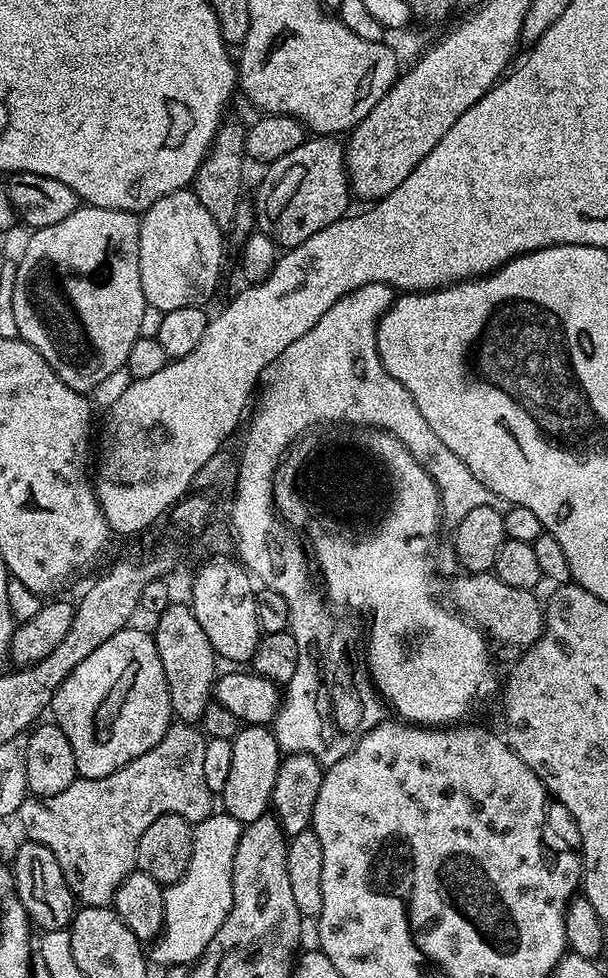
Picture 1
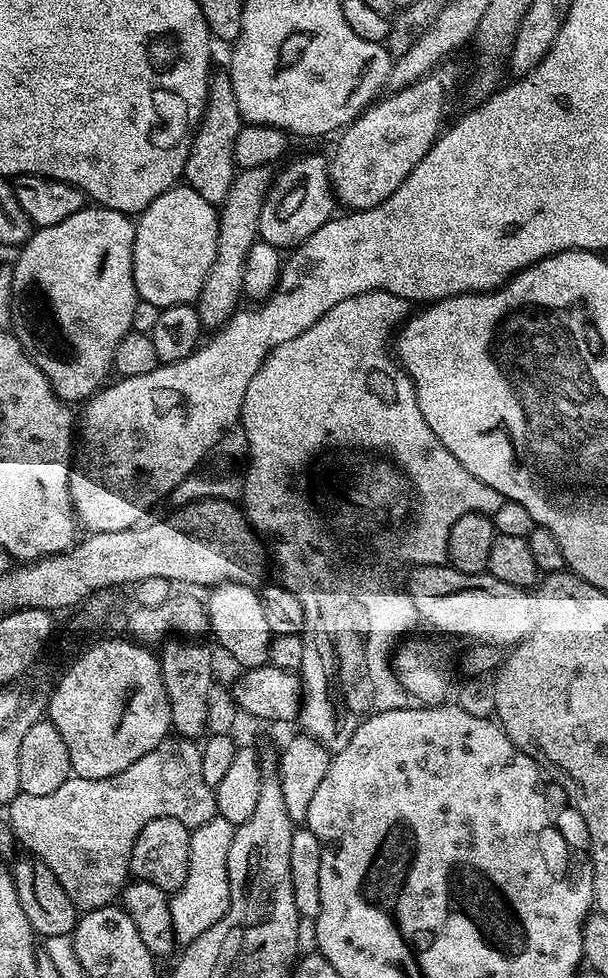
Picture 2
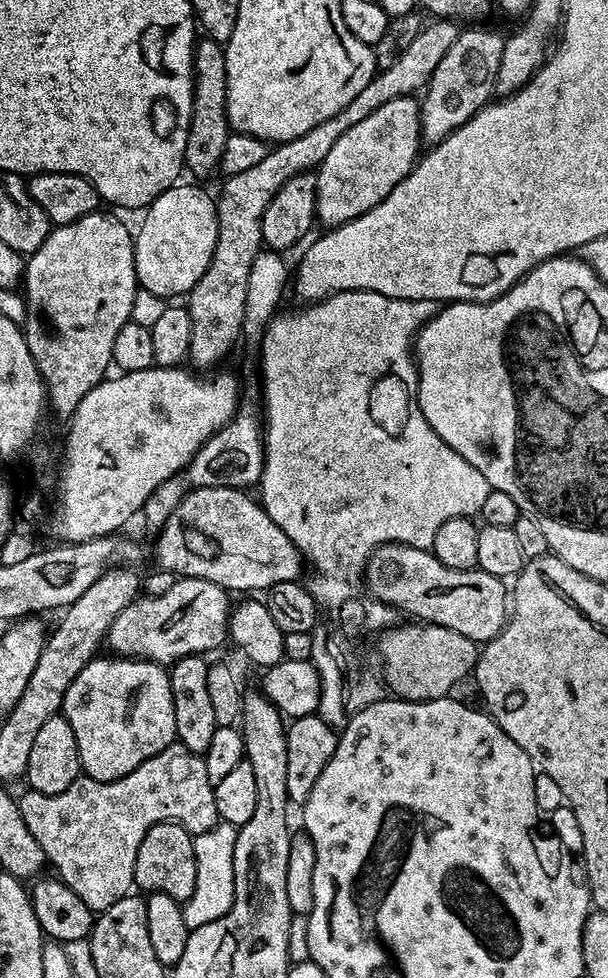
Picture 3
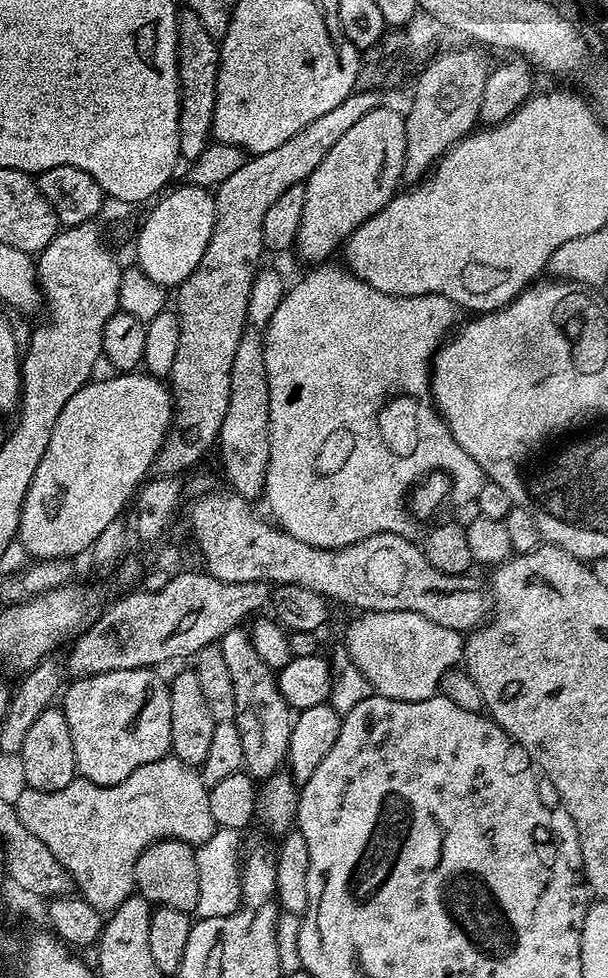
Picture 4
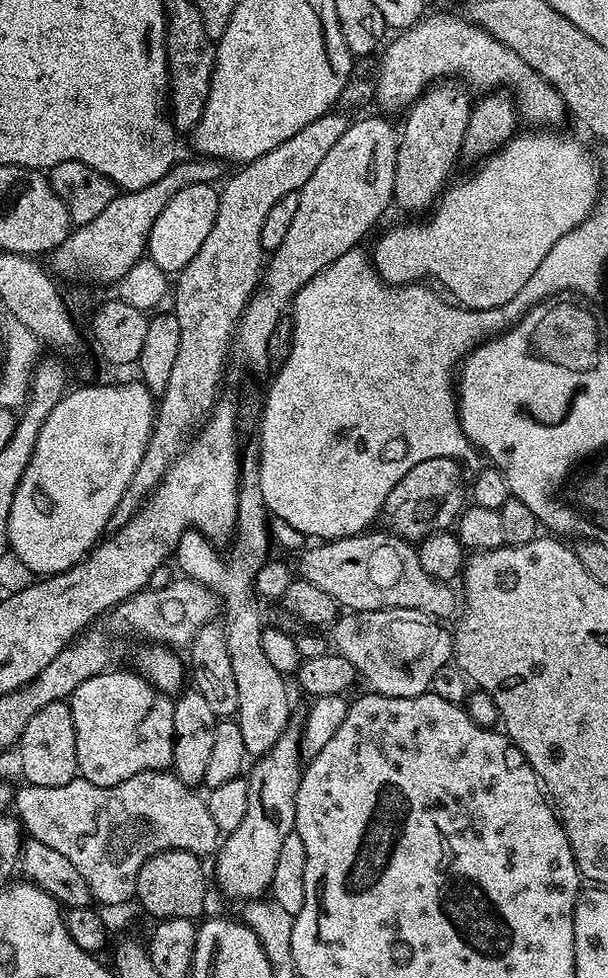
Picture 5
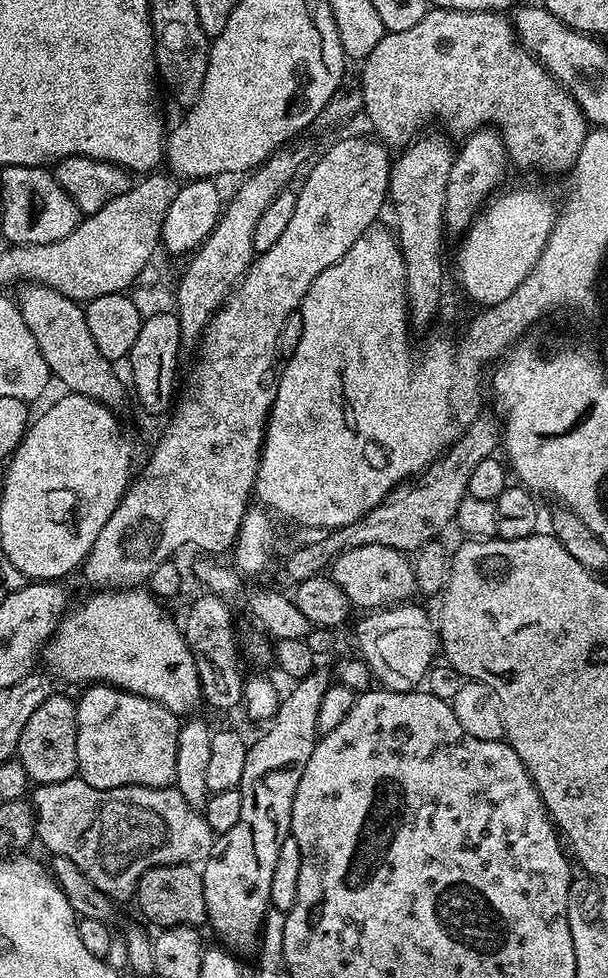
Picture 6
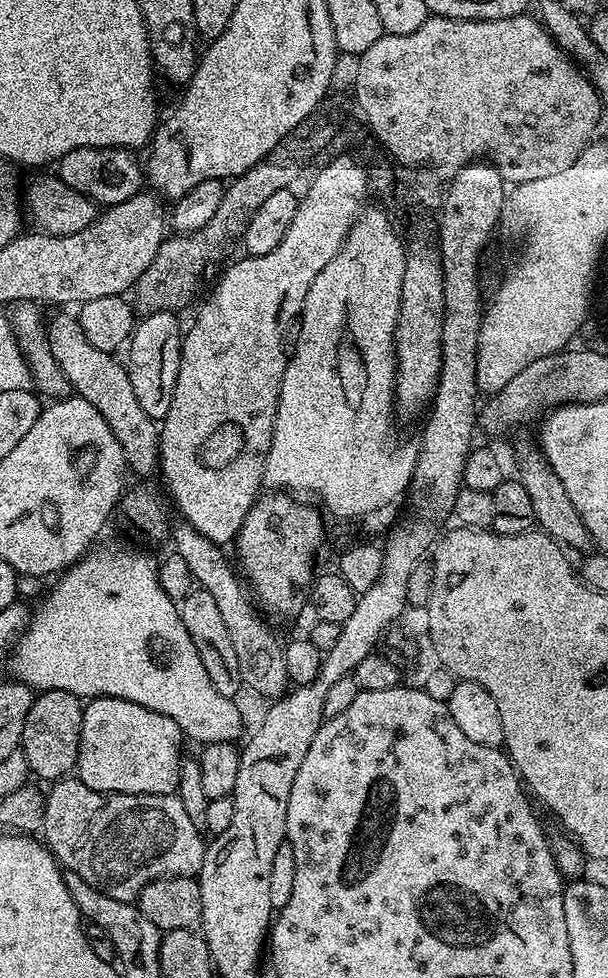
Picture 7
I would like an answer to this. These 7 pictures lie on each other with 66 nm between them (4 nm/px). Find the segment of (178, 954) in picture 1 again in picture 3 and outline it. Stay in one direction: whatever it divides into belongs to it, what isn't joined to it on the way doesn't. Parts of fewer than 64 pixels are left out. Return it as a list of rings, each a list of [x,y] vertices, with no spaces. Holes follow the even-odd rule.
[[[218,822],[210,830],[197,832],[192,837],[196,877],[194,894],[183,901],[184,921],[189,930],[201,928],[218,918],[222,918],[232,908],[234,902],[234,842],[237,825]]]

